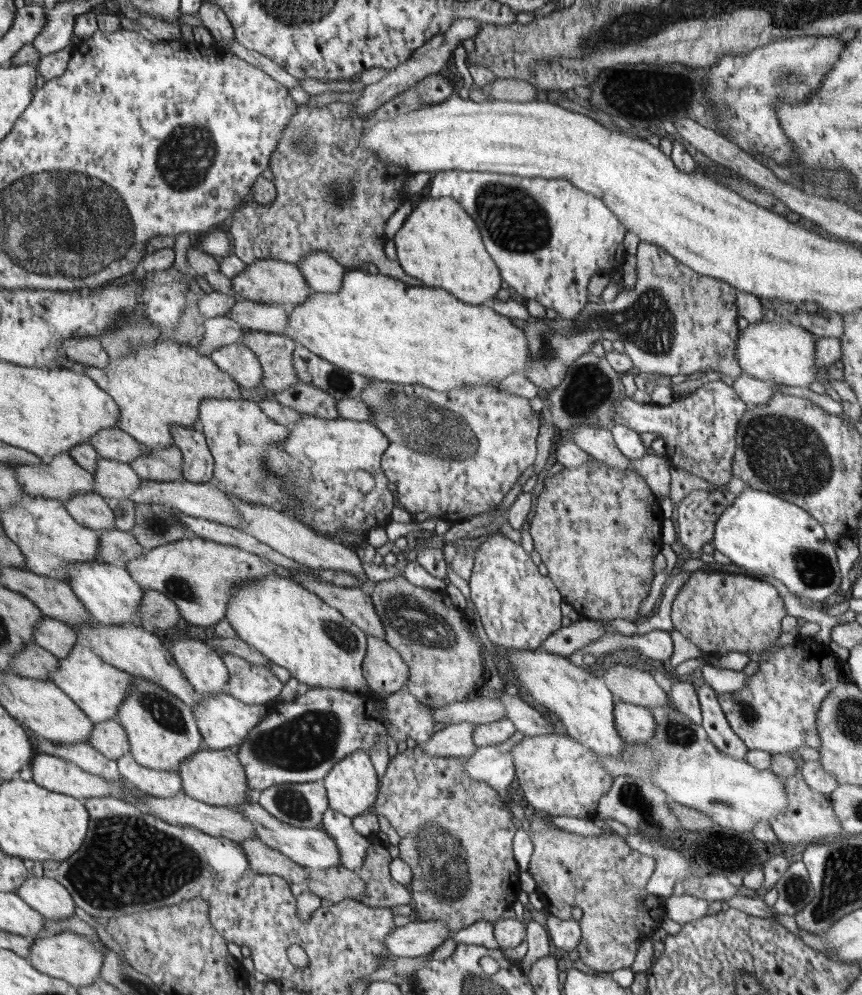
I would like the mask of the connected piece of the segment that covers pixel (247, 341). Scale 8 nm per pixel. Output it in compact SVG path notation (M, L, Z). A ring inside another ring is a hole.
M251 330L243 334L243 346L251 348L251 352L259 358L263 366L263 388L269 392L287 390L299 382L293 366L295 342L285 336L277 336L271 332Z

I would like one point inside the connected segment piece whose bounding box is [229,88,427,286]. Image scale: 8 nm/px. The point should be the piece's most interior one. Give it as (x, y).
(333, 196)

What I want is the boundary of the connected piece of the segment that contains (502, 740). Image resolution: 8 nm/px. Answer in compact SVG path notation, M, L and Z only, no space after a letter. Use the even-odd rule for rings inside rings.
M507 718L489 722L489 724L477 724L477 728L473 728L473 734L471 734L471 740L477 748L485 748L485 746L505 748L515 738L517 738L517 728Z

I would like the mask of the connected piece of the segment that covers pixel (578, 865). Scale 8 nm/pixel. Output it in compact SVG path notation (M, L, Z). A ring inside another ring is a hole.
M549 828L543 832L529 830L529 836L533 842L533 854L527 872L537 882L535 892L545 904L545 912L561 920L571 920L571 908L577 906L583 914L577 920L581 928L577 958L599 974L631 968L639 950L635 942L651 936L665 916L665 898L649 896L645 888L657 860L653 856L635 854L637 850L629 850L625 840L615 834L579 836L567 830ZM627 856L639 856L639 876L633 876L633 880L629 876L619 876L619 870L627 870Z

